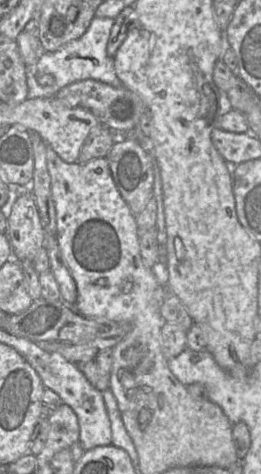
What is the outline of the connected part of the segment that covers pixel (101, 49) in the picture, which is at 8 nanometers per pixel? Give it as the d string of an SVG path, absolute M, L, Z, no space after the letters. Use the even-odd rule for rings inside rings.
M94 17L86 32L78 39L70 41L55 52L42 52L35 66L26 66L26 83L28 87L28 98L55 97L56 93L63 87L74 82L93 79L113 87L122 87L114 69L113 57L107 54L107 43L111 28L115 22L112 18ZM34 74L51 74L55 82L51 86L41 86L37 83Z

